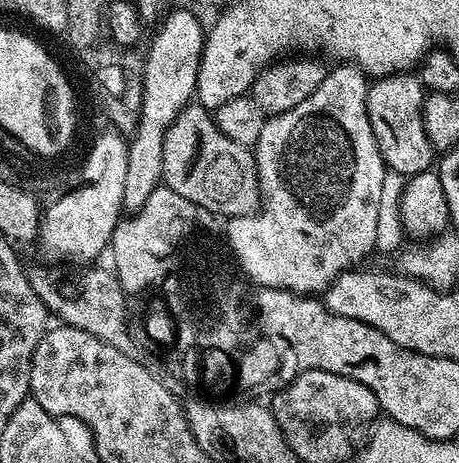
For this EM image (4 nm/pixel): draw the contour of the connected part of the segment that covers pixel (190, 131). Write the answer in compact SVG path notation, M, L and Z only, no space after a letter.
M199 103L189 104L178 114L175 122L166 130L162 148L162 183L179 196L197 204L204 213L219 214L224 218L243 217L258 211L261 206L259 177L255 171L255 155L252 147L237 144L216 128L212 113Z

